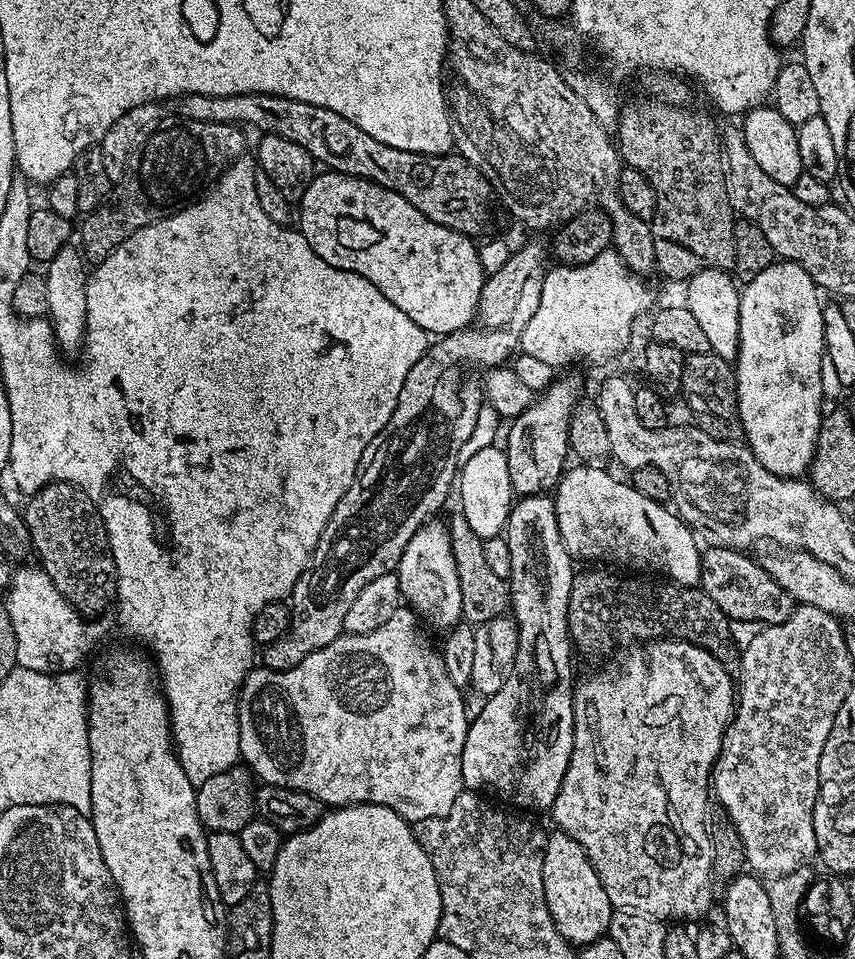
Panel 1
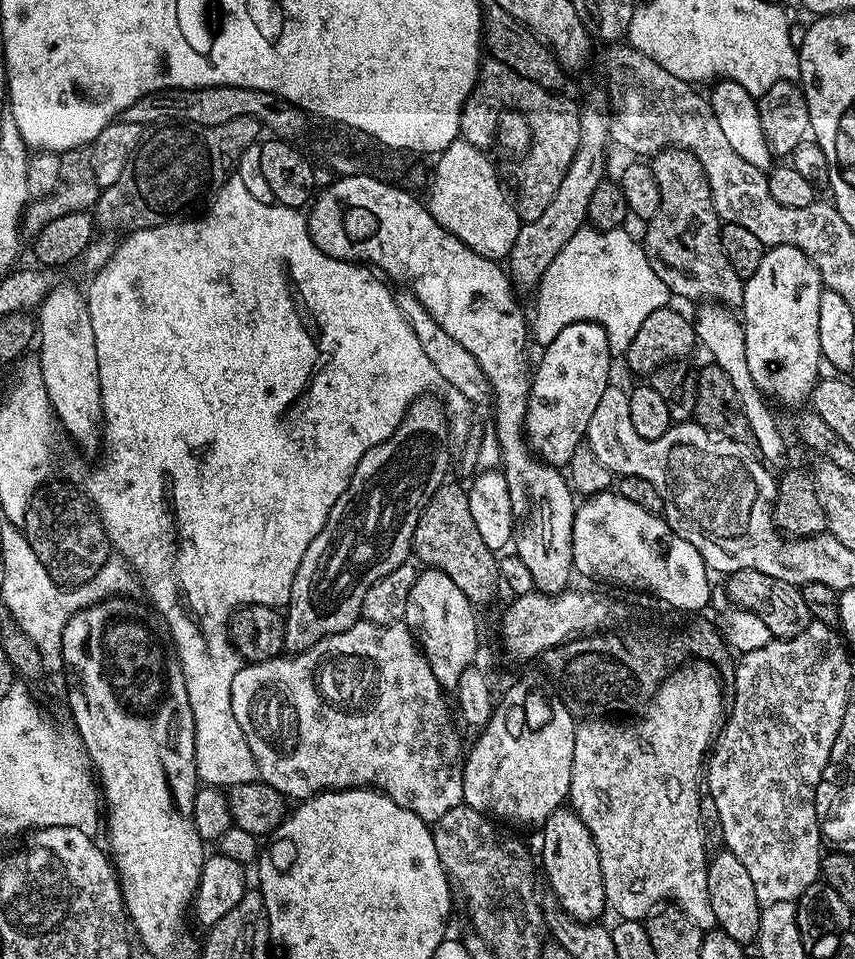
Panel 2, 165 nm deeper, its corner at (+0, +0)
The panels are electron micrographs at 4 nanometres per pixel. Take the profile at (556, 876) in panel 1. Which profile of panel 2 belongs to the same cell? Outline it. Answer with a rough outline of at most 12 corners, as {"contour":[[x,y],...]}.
{"contour":[[562,806],[542,826],[542,876],[574,920],[606,912],[600,855]]}

